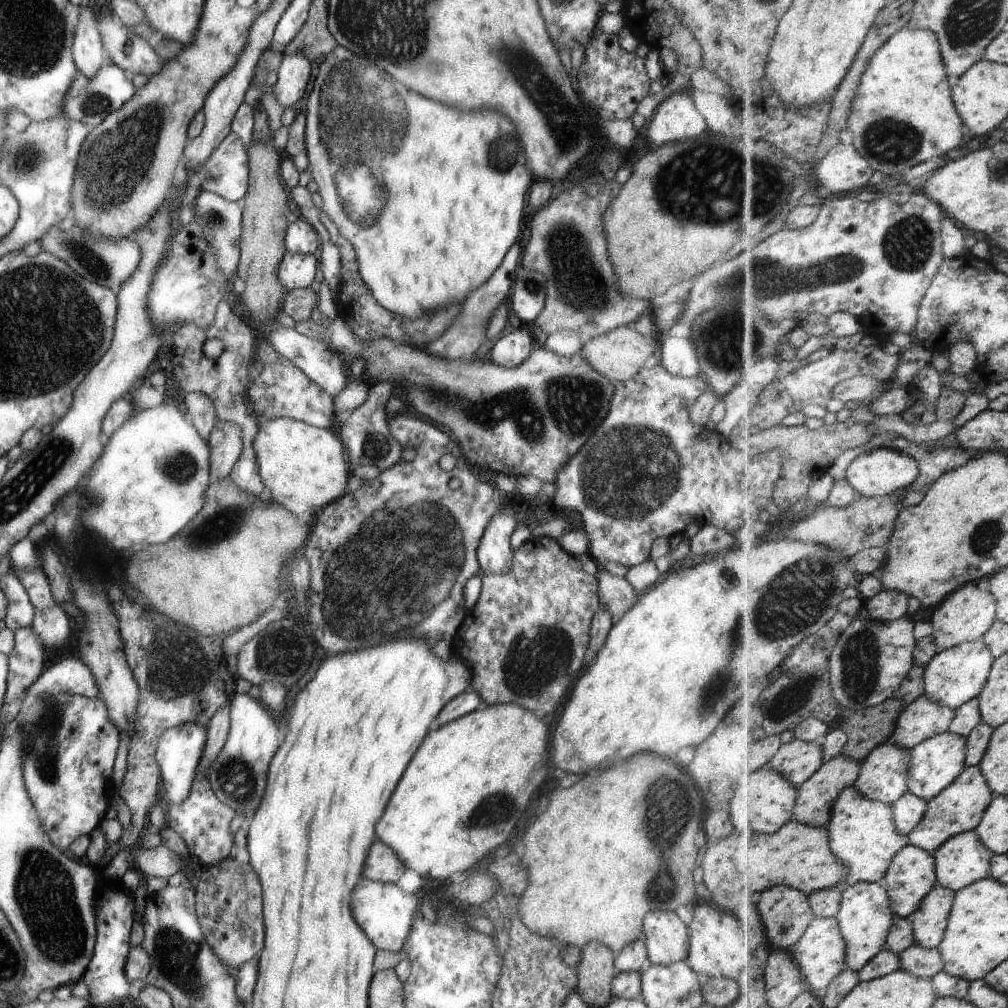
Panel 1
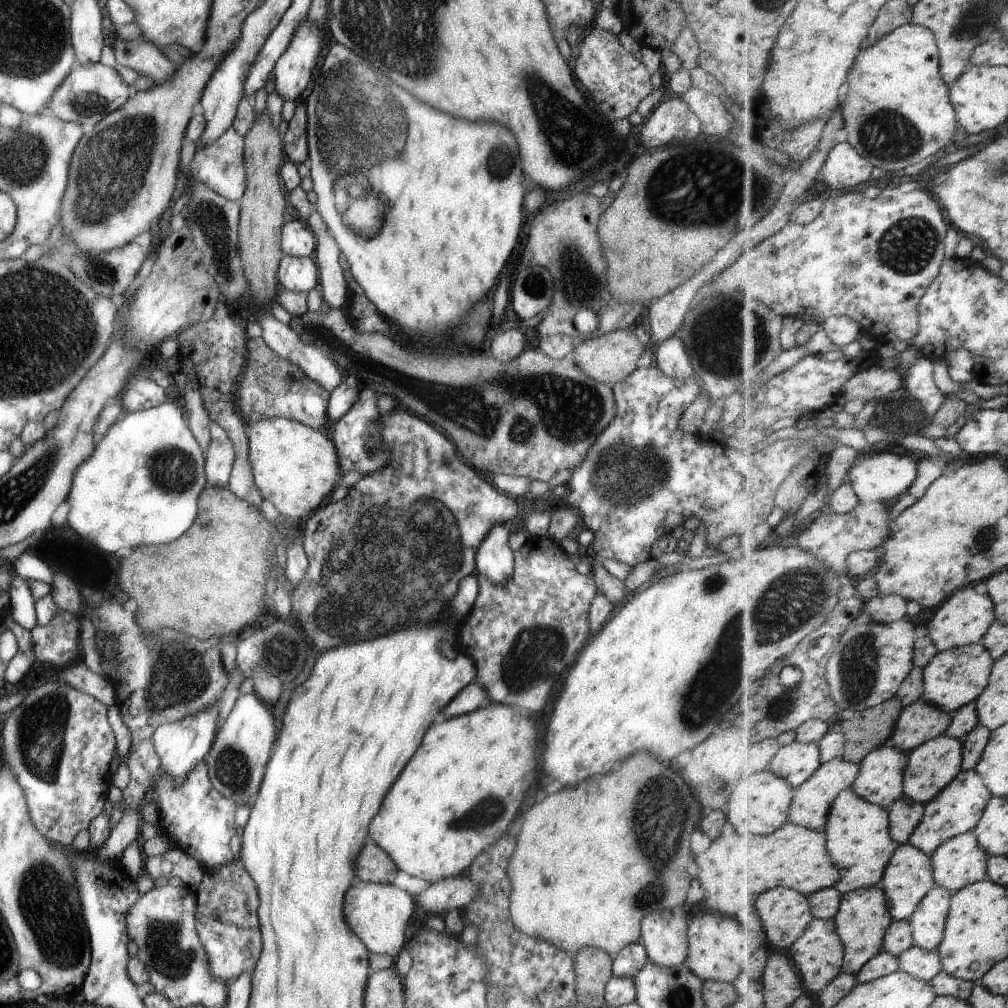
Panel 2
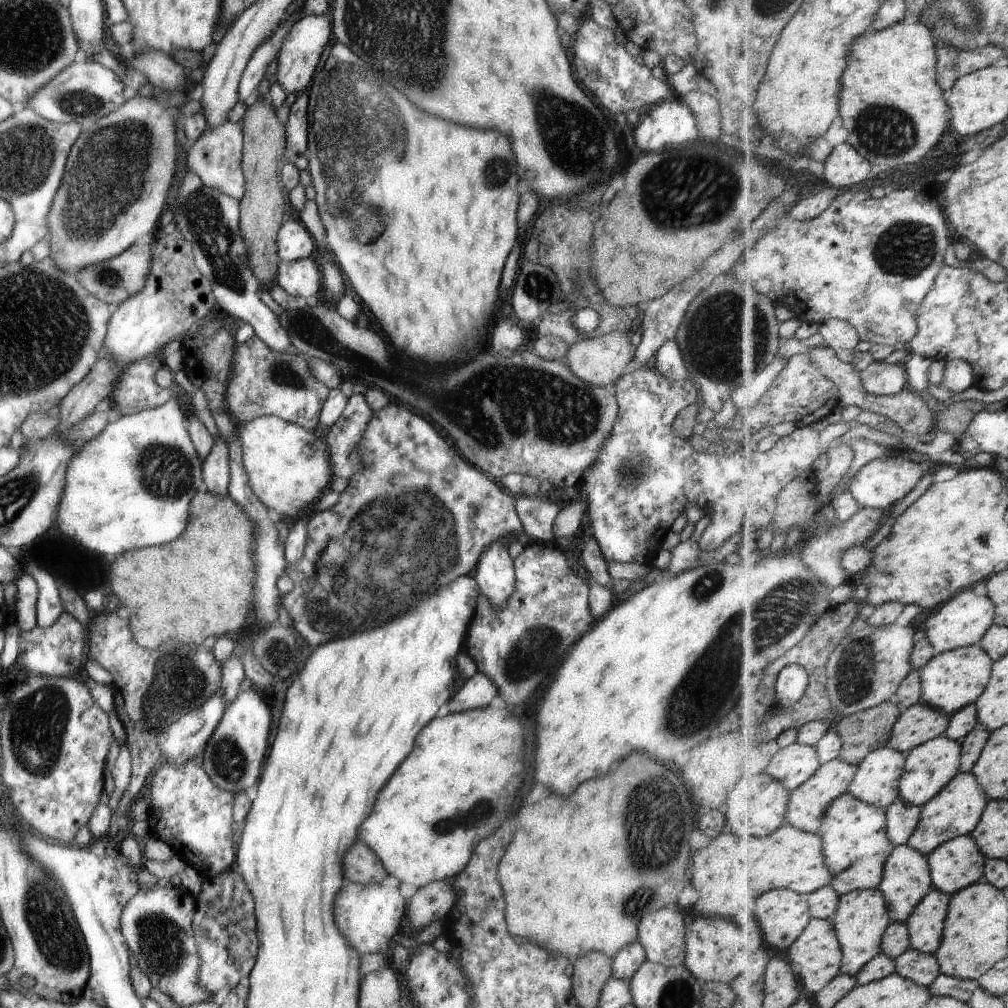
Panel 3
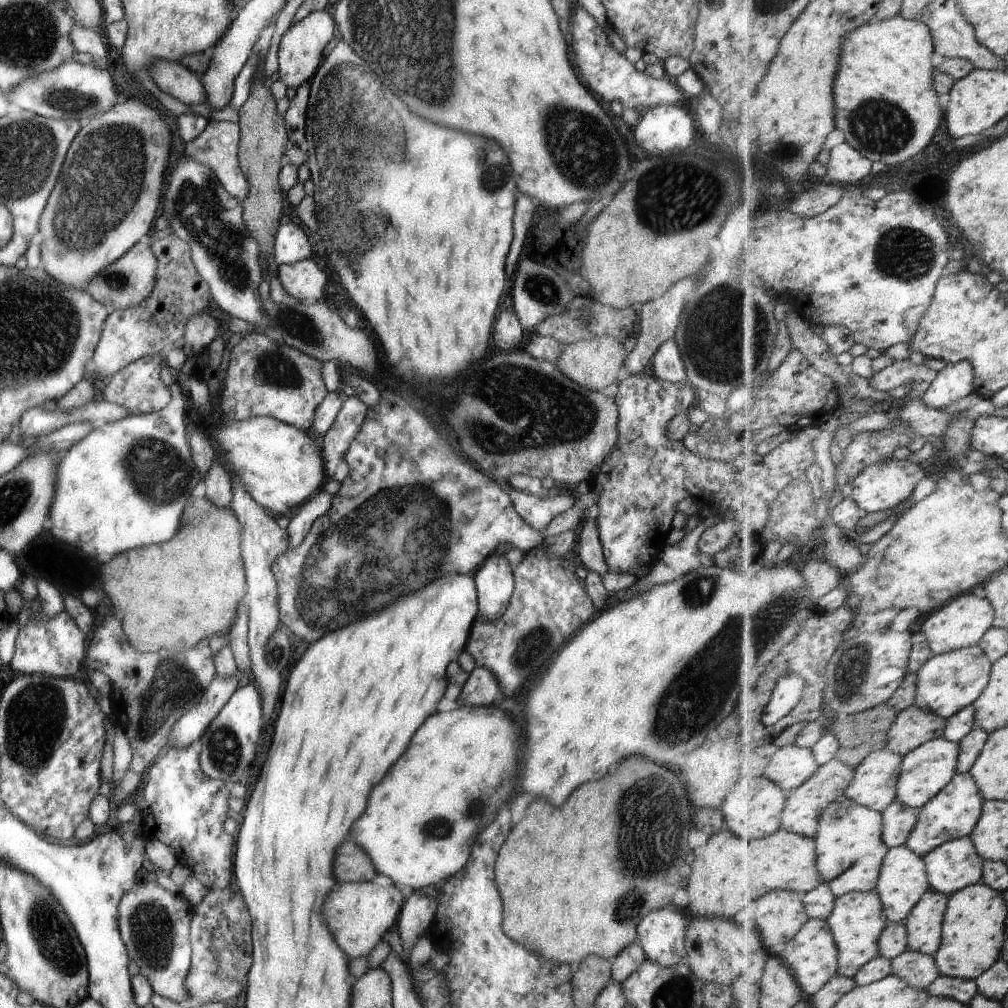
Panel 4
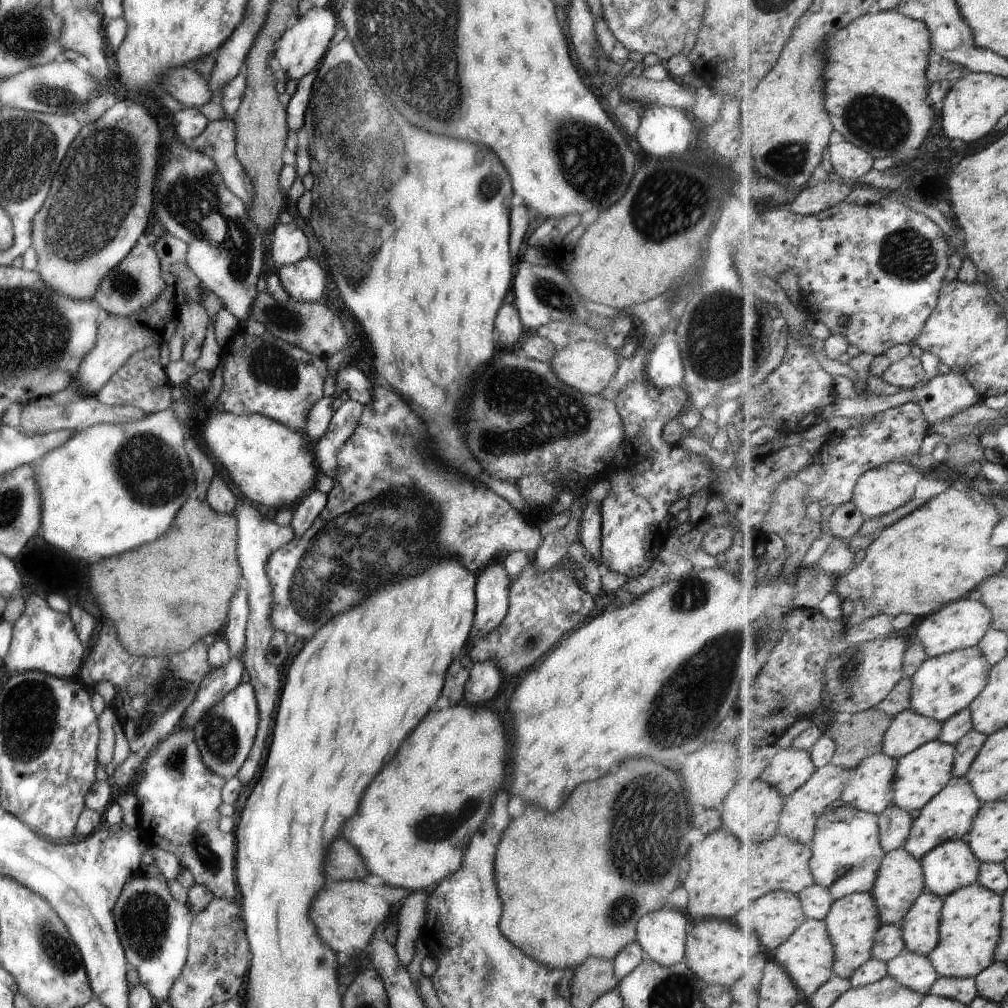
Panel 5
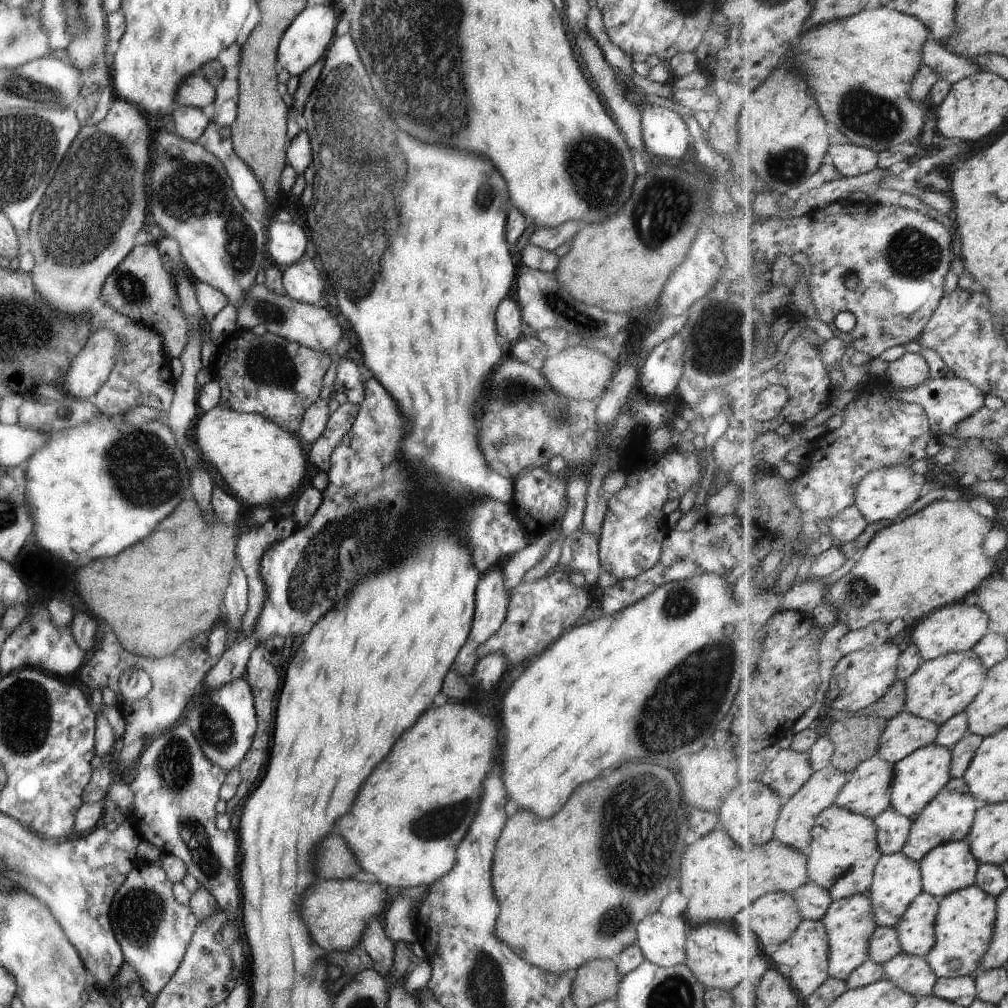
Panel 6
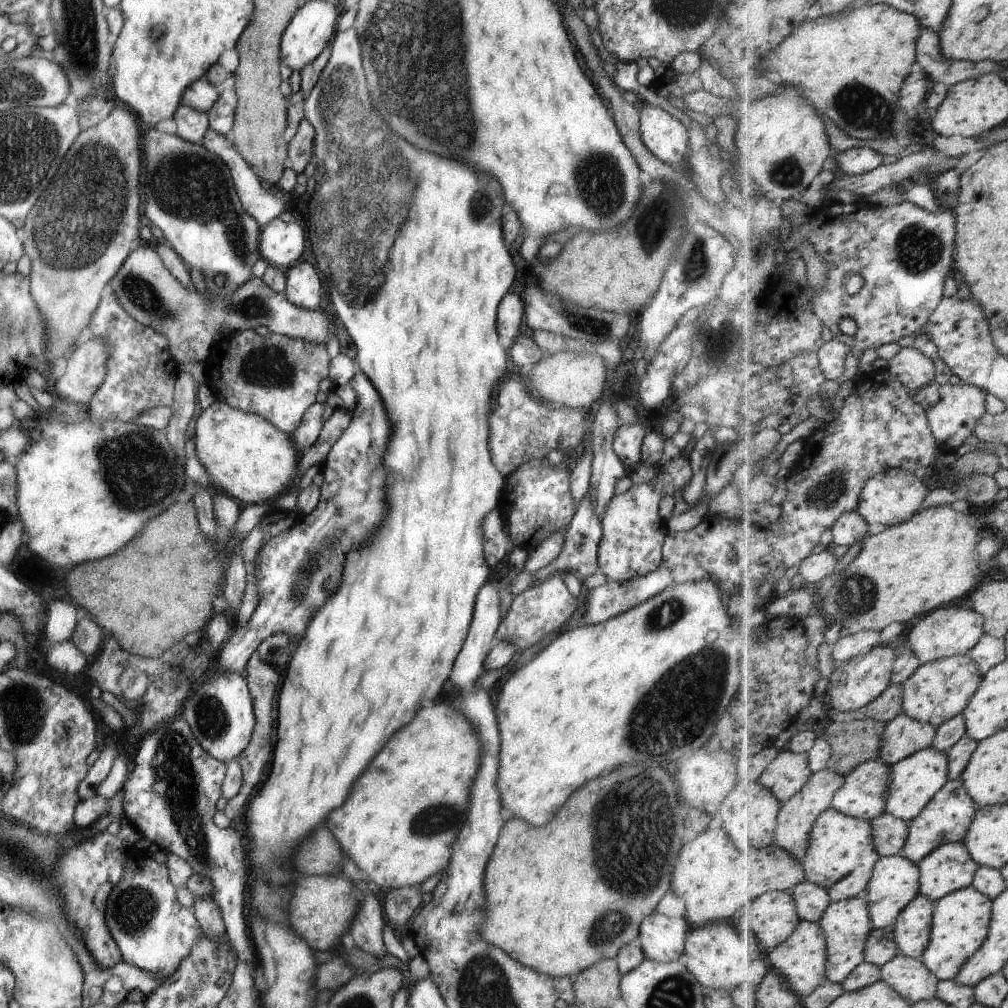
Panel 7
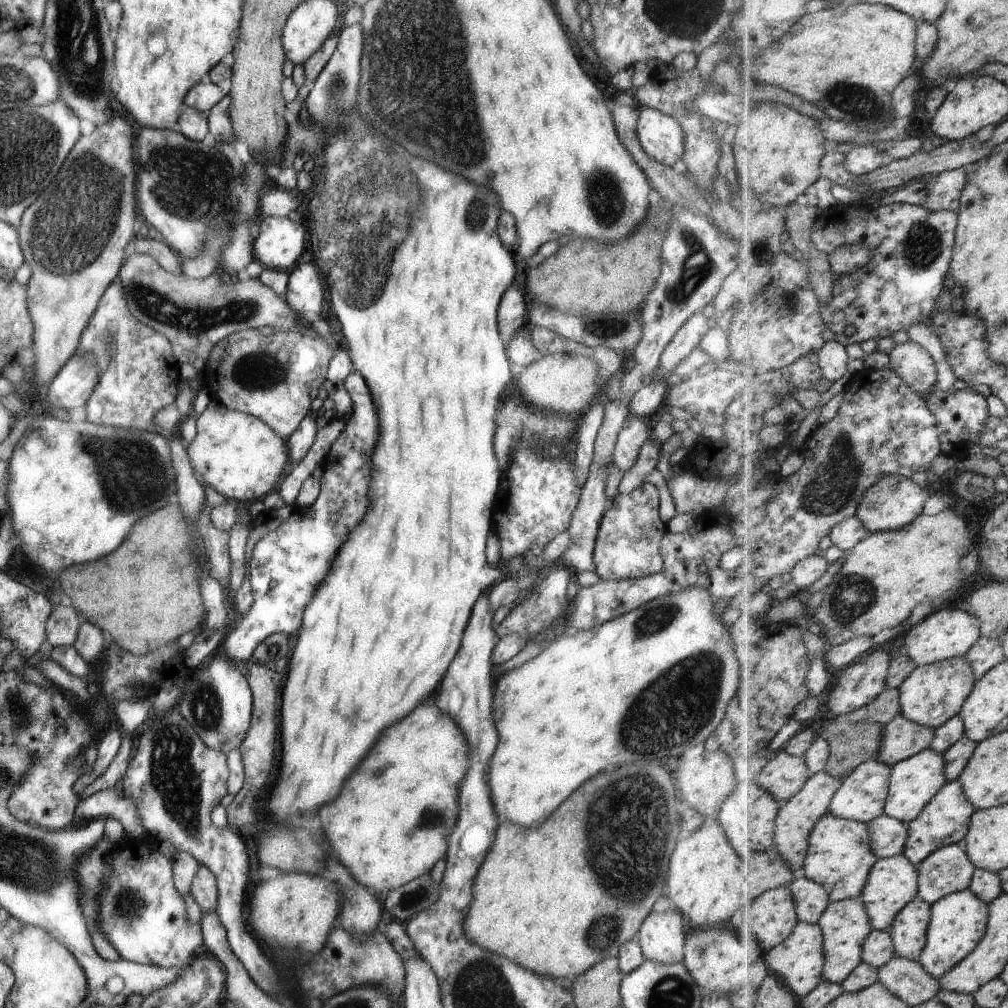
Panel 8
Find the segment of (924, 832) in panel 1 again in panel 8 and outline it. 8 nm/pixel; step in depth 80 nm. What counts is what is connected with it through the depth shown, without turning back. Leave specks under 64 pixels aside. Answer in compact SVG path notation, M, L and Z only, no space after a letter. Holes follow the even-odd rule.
M960 780L947 781L944 788L924 808L919 818L908 823L909 836L904 855L918 866L928 856L944 846L964 844L972 825L972 816L977 812L976 806L967 798Z

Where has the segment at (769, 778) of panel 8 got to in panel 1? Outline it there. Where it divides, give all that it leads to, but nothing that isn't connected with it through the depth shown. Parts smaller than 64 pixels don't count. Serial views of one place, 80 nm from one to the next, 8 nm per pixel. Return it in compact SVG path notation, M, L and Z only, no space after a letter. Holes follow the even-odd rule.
M798 739L783 744L770 767L784 776L789 783L800 788L824 766L824 752L819 743Z

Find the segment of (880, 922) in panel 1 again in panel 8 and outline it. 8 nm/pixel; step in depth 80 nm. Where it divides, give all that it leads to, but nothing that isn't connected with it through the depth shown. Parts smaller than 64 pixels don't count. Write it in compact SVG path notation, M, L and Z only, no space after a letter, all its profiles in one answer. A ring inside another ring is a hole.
M857 898L831 902L818 923L824 932L824 978L841 985L864 962L864 944L872 933L872 920L864 903Z

